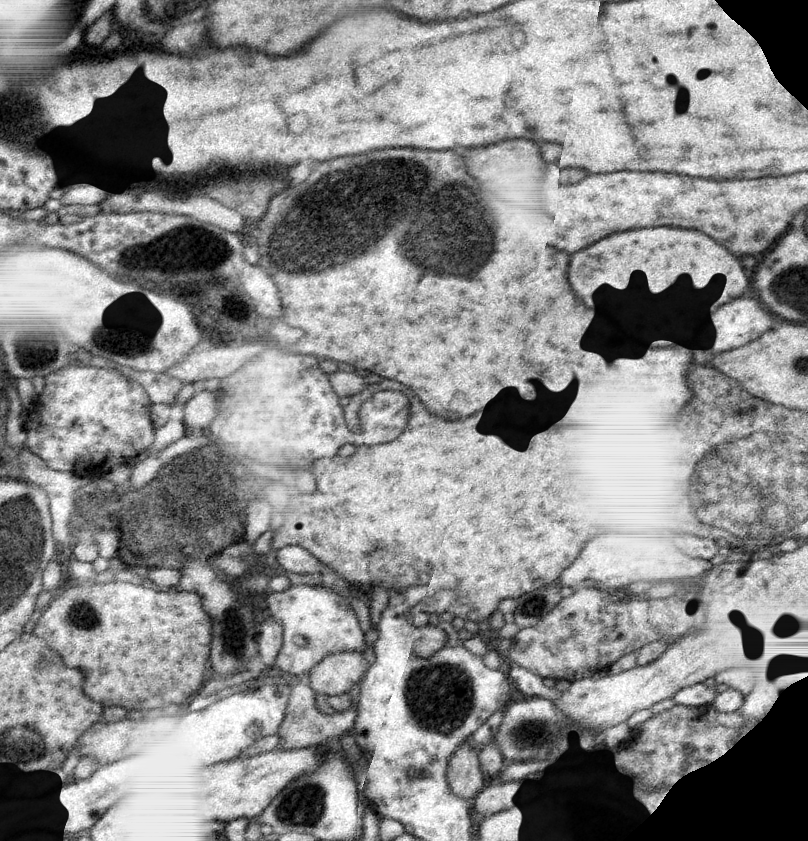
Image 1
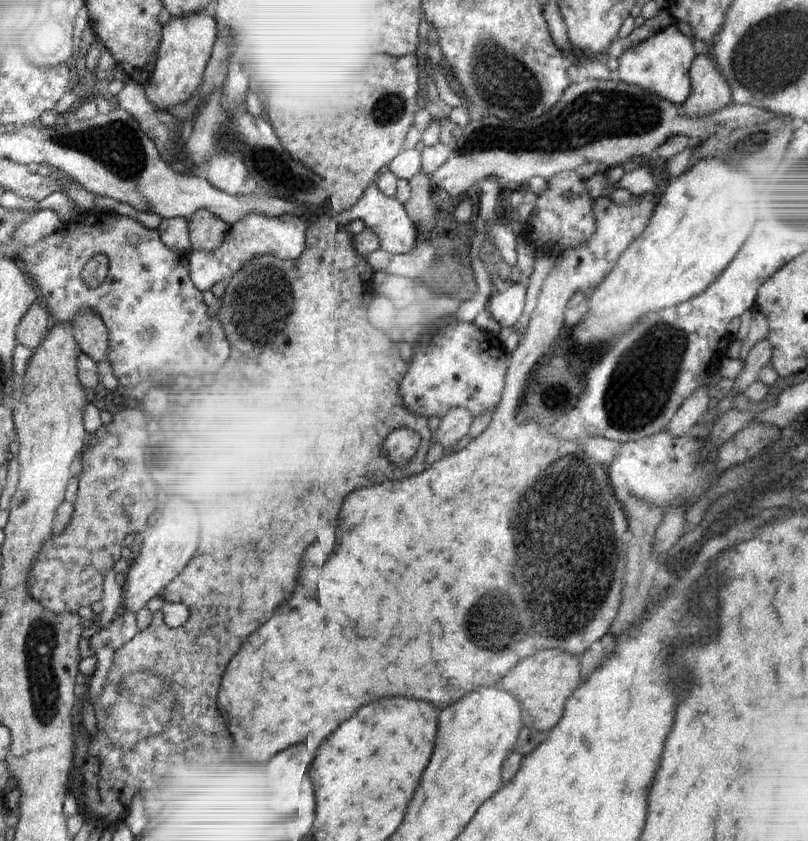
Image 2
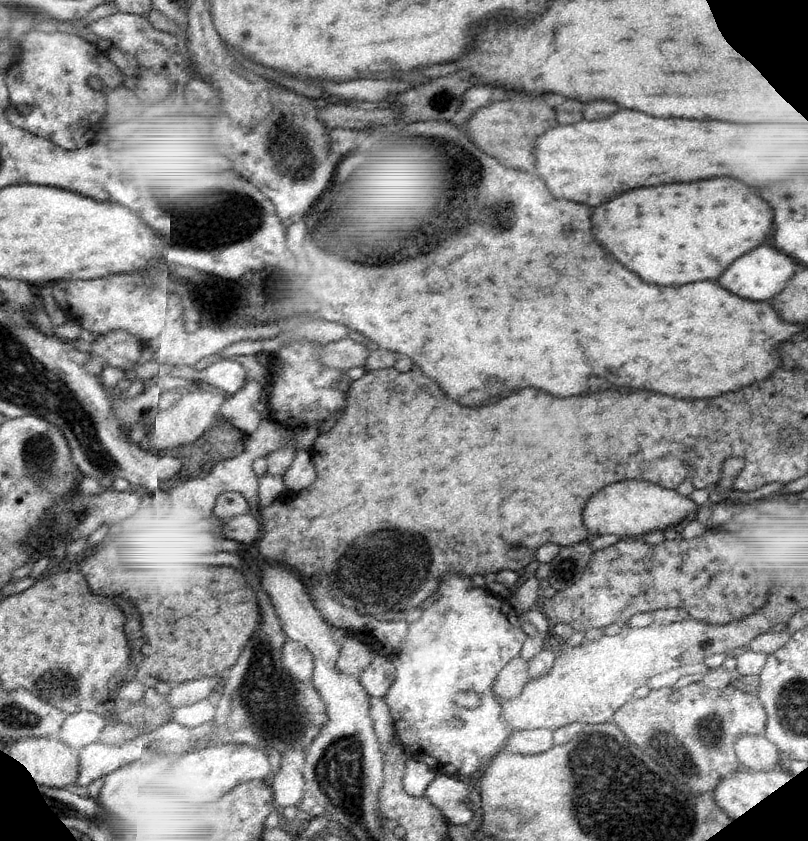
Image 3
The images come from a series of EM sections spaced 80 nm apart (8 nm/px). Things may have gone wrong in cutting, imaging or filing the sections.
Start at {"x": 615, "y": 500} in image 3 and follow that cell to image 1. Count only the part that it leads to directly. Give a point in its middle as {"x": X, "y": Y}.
{"x": 615, "y": 561}

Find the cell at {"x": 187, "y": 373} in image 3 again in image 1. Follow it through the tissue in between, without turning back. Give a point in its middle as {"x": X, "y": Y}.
{"x": 199, "y": 412}

